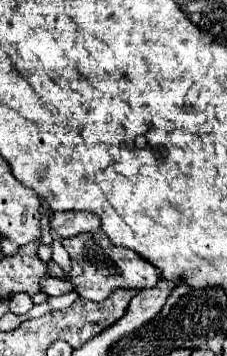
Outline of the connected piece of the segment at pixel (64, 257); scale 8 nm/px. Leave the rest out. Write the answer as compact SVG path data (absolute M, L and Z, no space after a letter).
M60 240L54 242L52 252L54 252L54 258L52 258L52 260L54 260L58 266L62 266L66 272L70 272L70 268L72 268L72 260L70 260L70 256L68 256L68 252L64 250L64 246L62 246Z

